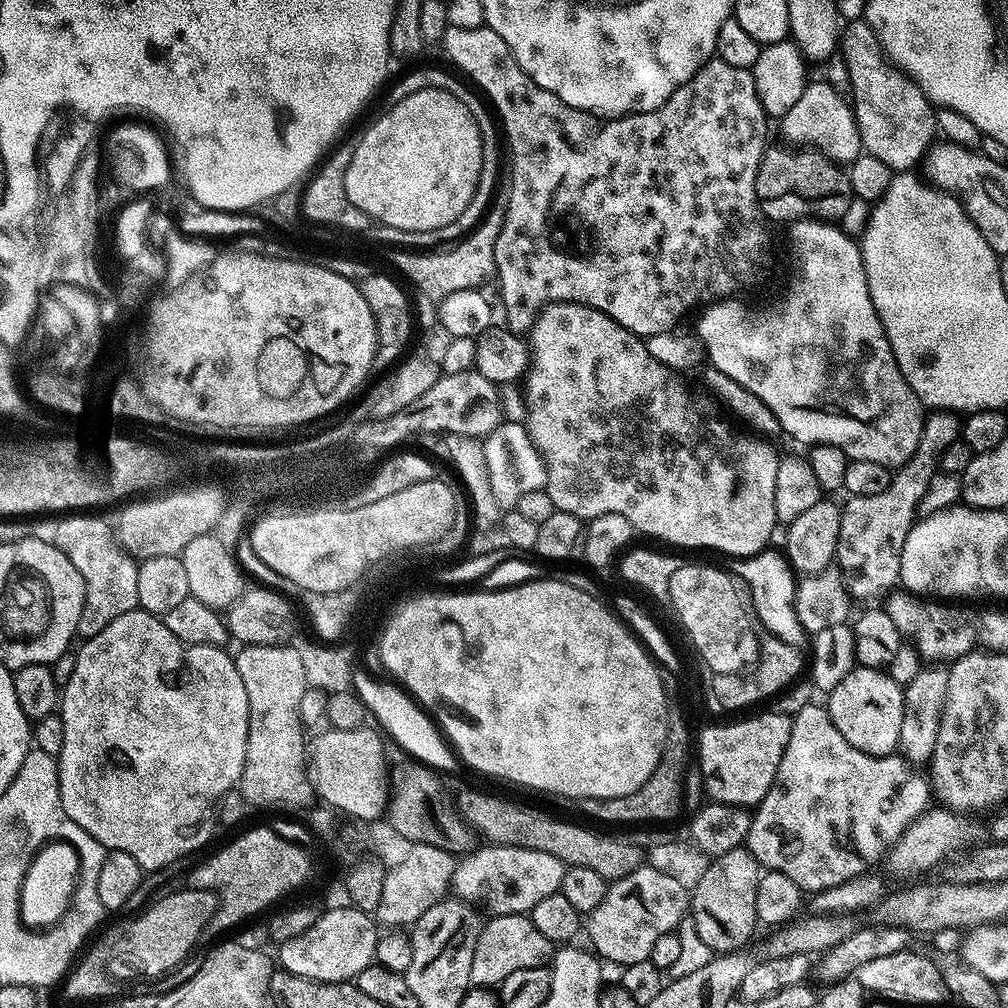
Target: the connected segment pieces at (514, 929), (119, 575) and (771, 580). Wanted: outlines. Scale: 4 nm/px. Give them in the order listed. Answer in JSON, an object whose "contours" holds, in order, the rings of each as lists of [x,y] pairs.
{"contours":[[[[506,914],[492,916],[483,921],[478,942],[474,946],[474,962],[470,962],[472,984],[481,988],[500,985],[518,970],[545,966],[553,959],[554,945],[535,927],[531,915]]],[[[52,514],[47,518],[36,518],[31,521],[31,535],[62,550],[62,554],[66,554],[70,562],[74,562],[74,570],[82,574],[84,605],[82,618],[78,618],[76,630],[84,638],[98,634],[98,630],[106,630],[106,626],[110,626],[114,618],[122,618],[122,614],[137,611],[138,608],[137,561],[120,545],[113,525],[109,521],[107,524],[96,516],[88,515],[92,514],[61,516]]],[[[765,550],[756,556],[733,559],[731,564],[731,575],[735,579],[745,579],[750,584],[754,606],[765,630],[780,638],[782,642],[789,643],[790,646],[803,649],[809,643],[810,636],[804,631],[802,622],[798,622],[798,614],[796,613],[798,580],[787,559],[779,551]]]]}

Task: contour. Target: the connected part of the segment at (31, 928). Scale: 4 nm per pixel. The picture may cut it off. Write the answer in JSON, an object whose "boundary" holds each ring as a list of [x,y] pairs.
{"boundary":[[[67,838],[47,840],[42,842],[40,851],[44,854],[44,876],[24,876],[24,930],[27,935],[47,936],[67,919],[67,912],[72,911],[72,904],[75,903],[76,895],[79,895],[80,883],[83,883],[83,857],[79,845]]]}

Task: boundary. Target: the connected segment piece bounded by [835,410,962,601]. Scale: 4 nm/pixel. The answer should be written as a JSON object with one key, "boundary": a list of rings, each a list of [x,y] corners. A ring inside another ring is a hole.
{"boundary":[[[929,411],[924,417],[918,450],[905,464],[895,469],[888,489],[870,498],[848,496],[846,502],[843,501],[835,563],[844,578],[849,596],[857,601],[868,600],[879,592],[887,593],[899,581],[902,546],[906,542],[906,534],[917,519],[920,500],[936,477],[946,446],[951,446],[961,436],[962,420],[957,413]]]}

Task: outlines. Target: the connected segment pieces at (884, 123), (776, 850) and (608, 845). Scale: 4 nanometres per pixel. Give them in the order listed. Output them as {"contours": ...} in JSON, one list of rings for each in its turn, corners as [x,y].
{"contours":[[[[850,20],[843,25],[838,52],[841,57],[844,55],[844,68],[852,83],[850,103],[863,151],[878,158],[878,162],[886,162],[888,169],[896,174],[915,164],[917,167],[938,136],[934,105],[920,87],[885,56],[867,20]]],[[[823,703],[804,704],[792,716],[790,742],[786,742],[786,754],[782,754],[782,762],[778,762],[778,774],[774,778],[766,798],[762,798],[762,802],[755,805],[752,812],[752,825],[750,826],[746,847],[749,852],[754,854],[754,858],[760,863],[761,869],[777,872],[778,874],[786,874],[786,878],[798,882],[801,890],[808,894],[824,892],[827,888],[833,888],[839,884],[846,884],[851,880],[863,877],[867,873],[864,871],[871,866],[872,860],[878,859],[879,856],[881,859],[889,848],[895,846],[900,835],[929,807],[929,781],[925,777],[923,780],[920,776],[910,776],[909,771],[911,769],[908,767],[907,761],[899,754],[870,756],[862,750],[850,746],[846,742],[846,738],[842,738],[842,734],[838,734],[838,726],[834,726],[828,709]]],[[[464,792],[458,796],[458,812],[473,829],[483,834],[492,844],[505,844],[511,848],[542,850],[554,854],[569,868],[586,866],[607,880],[621,880],[626,874],[637,872],[645,863],[645,849],[634,846],[623,835],[607,836],[595,832],[584,824],[571,824],[568,820],[555,820],[548,812],[539,812],[528,804],[515,804],[504,796],[487,796],[484,792]]]]}

